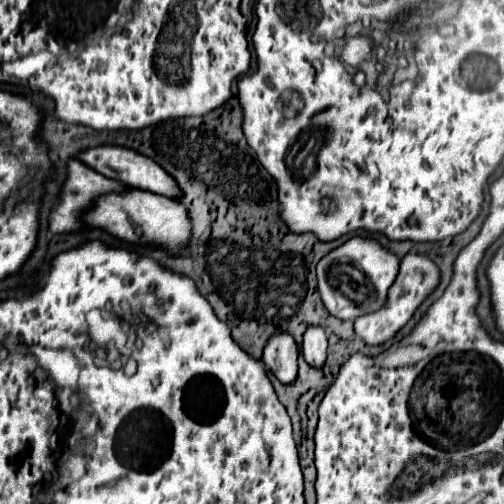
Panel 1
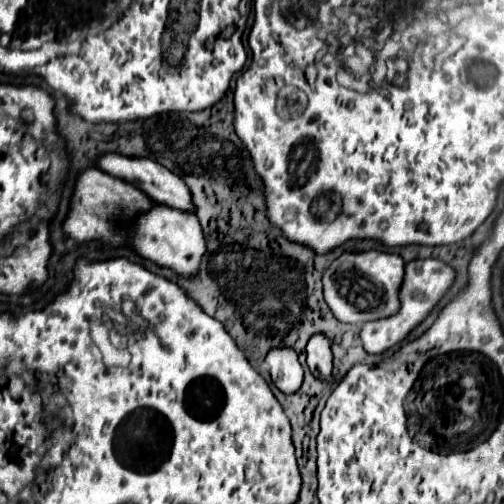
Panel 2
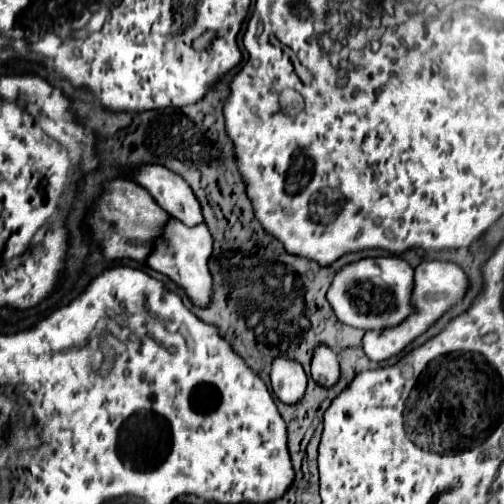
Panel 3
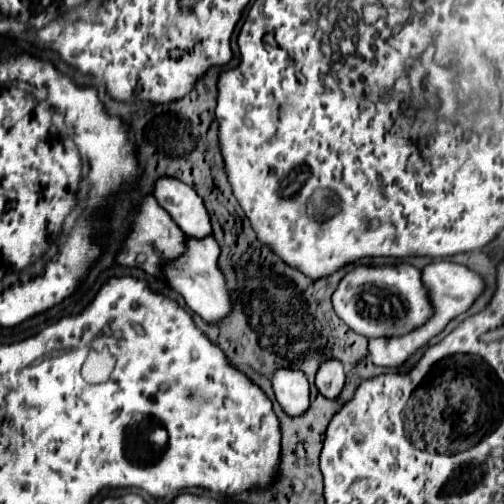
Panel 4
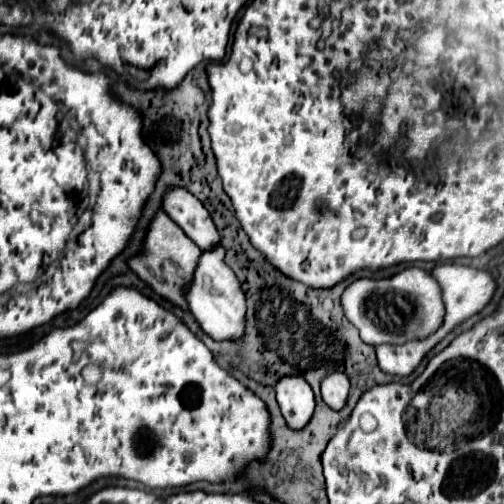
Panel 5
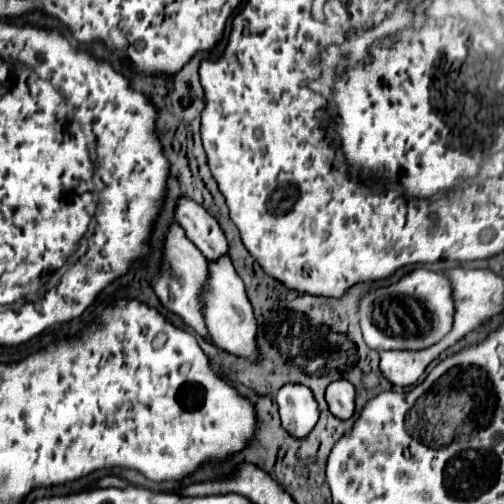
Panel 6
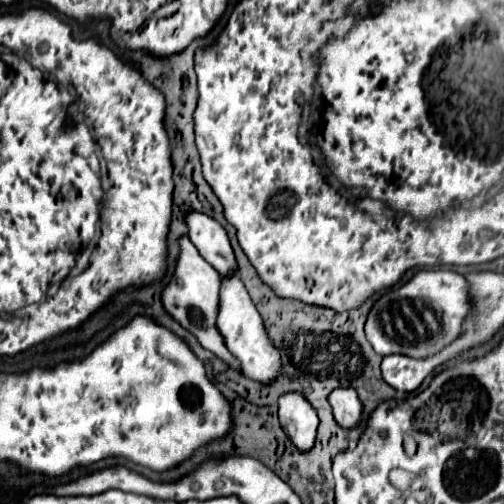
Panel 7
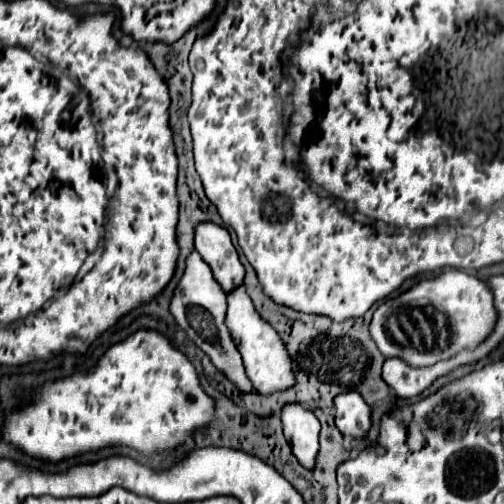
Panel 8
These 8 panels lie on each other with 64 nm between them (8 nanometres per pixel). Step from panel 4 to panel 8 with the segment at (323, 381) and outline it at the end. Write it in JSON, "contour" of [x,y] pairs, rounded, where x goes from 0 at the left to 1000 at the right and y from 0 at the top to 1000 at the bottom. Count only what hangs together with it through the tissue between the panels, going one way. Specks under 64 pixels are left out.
{"contour":[[[702,774],[671,782],[663,790],[667,806],[667,845],[683,865],[702,873],[726,869],[738,849],[738,813]]]}

